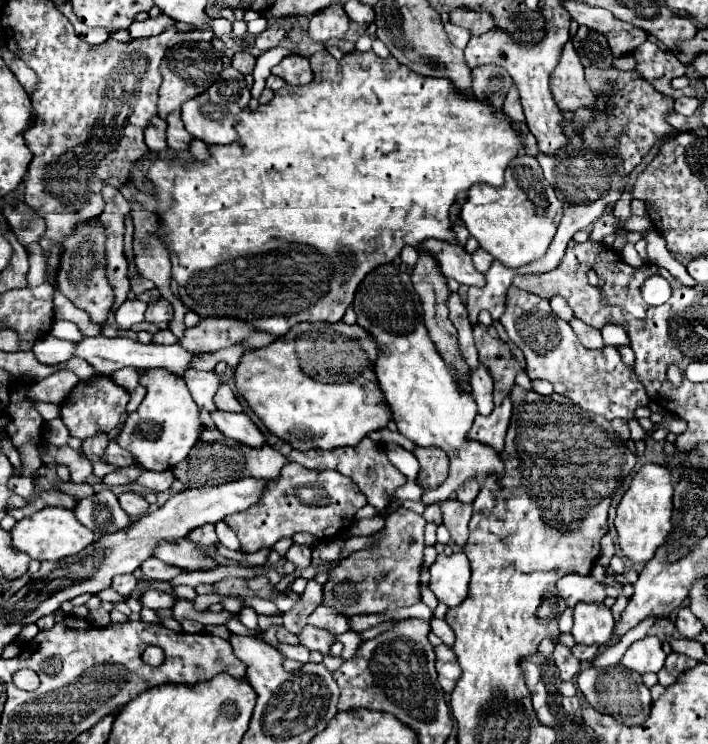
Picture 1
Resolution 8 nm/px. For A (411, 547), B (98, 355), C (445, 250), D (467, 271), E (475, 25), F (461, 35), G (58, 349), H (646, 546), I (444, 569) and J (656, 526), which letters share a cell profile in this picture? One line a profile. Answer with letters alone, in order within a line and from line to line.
A
B
C D
E
F
G
H J
I

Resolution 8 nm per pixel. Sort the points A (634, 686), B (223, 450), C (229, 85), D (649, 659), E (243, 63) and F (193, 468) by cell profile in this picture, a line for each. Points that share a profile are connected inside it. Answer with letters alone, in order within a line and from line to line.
A
B F
C
D
E

